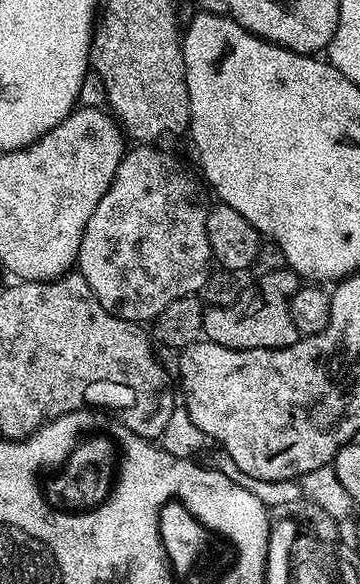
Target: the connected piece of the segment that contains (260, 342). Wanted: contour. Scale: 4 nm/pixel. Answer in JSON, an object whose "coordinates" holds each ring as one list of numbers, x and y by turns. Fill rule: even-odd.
{"coordinates":[[290,269,271,271,260,287,240,290,237,301,224,307,207,307,203,312,202,338,229,349,281,349,300,339,291,316,291,296,297,290,297,276]]}

